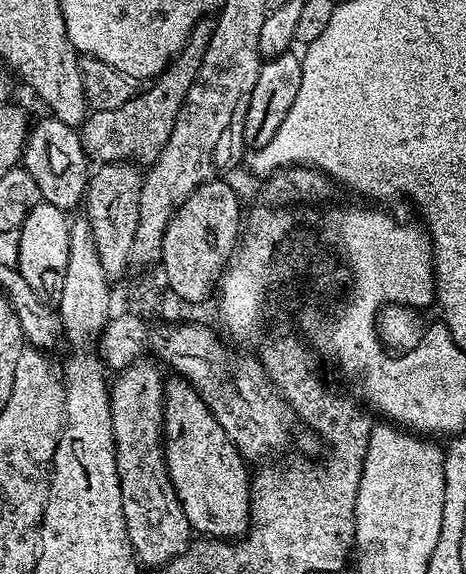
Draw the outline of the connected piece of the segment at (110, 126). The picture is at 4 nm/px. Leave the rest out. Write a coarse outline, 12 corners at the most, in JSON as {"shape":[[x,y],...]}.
{"shape":[[216,18],[198,20],[152,86],[79,127],[97,163],[151,164],[202,68]]}

